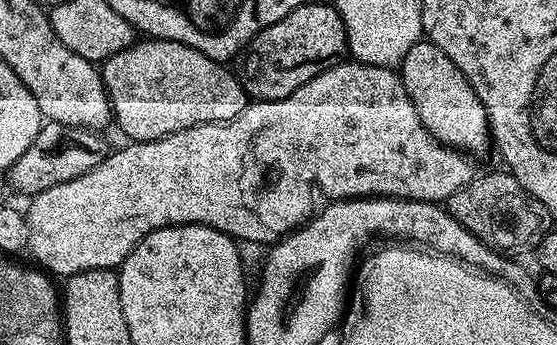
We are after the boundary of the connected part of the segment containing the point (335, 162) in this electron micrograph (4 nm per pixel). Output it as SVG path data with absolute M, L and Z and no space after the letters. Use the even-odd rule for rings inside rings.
M353 60L339 61L337 66L330 66L324 72L320 72L312 80L308 80L296 92L284 96L275 102L251 101L240 112L240 116L233 118L231 122L209 122L192 128L184 128L175 134L164 136L160 140L151 142L130 142L122 144L118 151L107 153L106 159L92 172L84 176L76 176L76 180L68 180L68 184L56 184L56 188L48 188L44 192L33 195L29 199L30 210L25 211L26 216L26 246L30 254L35 258L37 265L43 271L51 275L69 276L79 274L85 270L114 270L121 267L123 260L140 244L144 235L156 232L165 226L211 226L220 232L230 235L239 243L266 242L273 244L279 238L293 234L299 226L305 226L316 213L314 198L322 197L322 200L337 200L339 198L407 198L408 200L420 200L421 202L445 203L452 196L452 192L460 192L464 184L468 184L475 178L476 169L469 157L460 150L454 150L442 142L437 142L424 128L408 92L404 88L401 77L391 67L369 66L363 62Z

